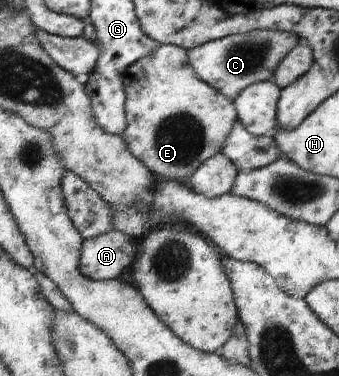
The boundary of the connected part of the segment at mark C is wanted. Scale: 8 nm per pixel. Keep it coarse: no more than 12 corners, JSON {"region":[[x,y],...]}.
{"region":[[253,29],[186,51],[197,78],[234,101],[273,80],[301,41]]}

